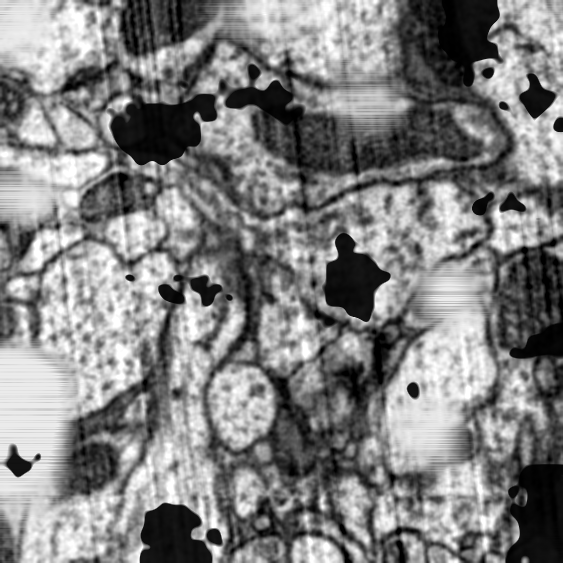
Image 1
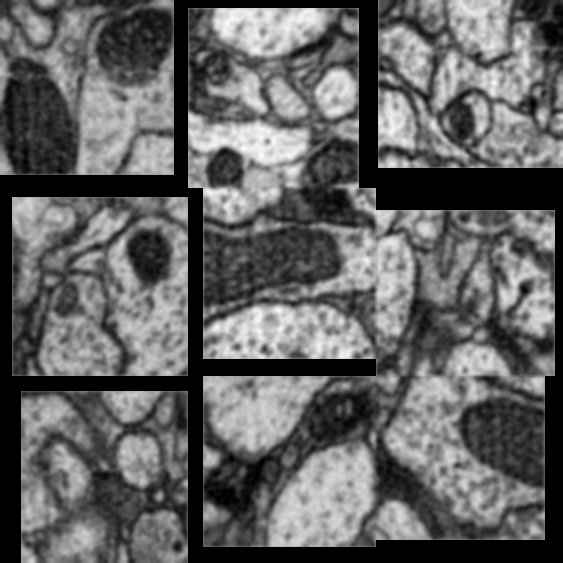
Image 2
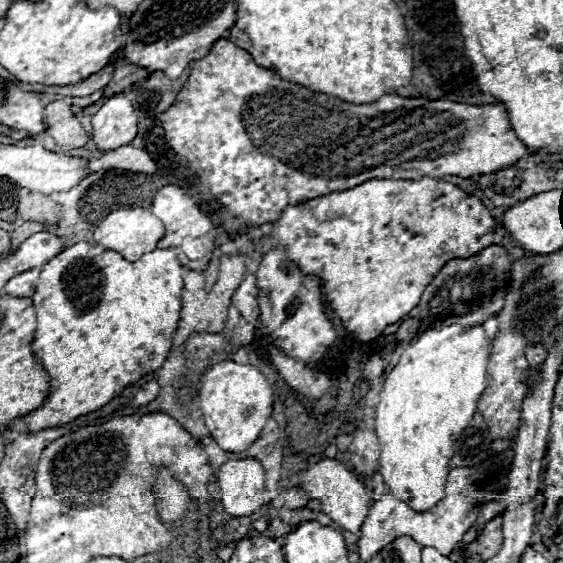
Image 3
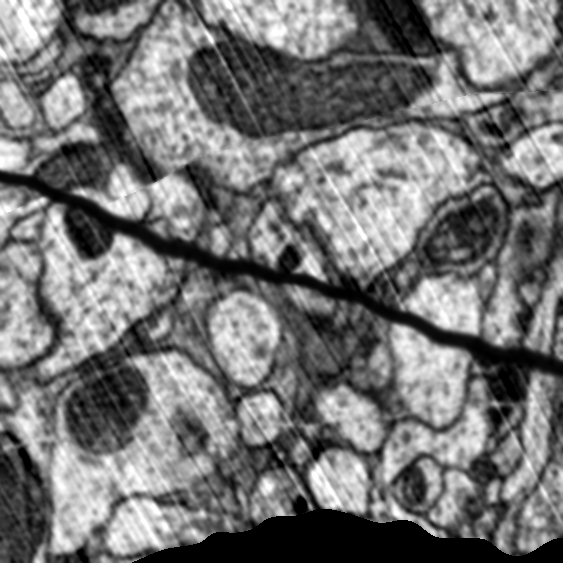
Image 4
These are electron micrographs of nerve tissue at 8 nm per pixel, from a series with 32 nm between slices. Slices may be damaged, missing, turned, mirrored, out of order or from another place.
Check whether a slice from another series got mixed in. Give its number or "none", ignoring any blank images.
none

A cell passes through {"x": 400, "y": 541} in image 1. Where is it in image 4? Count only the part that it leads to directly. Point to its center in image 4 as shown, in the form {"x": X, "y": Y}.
{"x": 421, "y": 486}

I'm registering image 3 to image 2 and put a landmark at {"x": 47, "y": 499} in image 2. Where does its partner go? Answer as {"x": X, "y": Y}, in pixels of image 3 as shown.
{"x": 149, "y": 522}

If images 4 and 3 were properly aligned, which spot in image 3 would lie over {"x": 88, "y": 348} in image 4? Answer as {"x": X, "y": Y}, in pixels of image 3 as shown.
{"x": 75, "y": 406}

